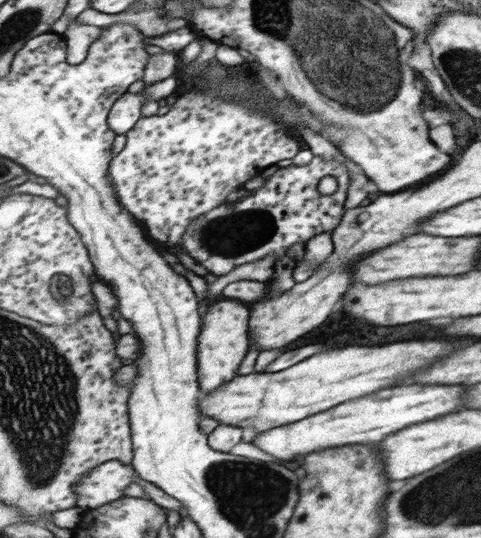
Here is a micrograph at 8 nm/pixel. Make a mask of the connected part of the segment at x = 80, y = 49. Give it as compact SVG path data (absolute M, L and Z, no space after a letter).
M79 16L72 20L64 34L69 44L72 64L82 64L88 58L90 48L103 37L104 29L108 29L108 26L86 24L84 21L80 21Z

